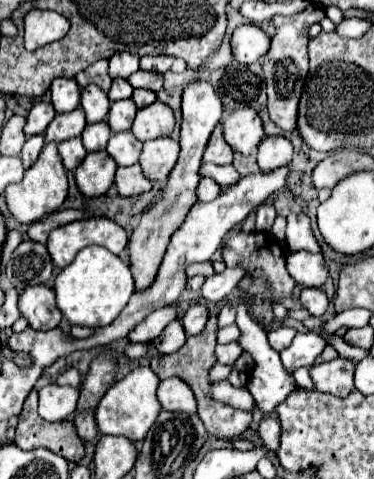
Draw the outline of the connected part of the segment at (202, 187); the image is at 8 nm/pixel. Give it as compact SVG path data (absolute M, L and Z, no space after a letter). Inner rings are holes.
M201 177L196 190L197 200L199 200L199 202L215 200L220 193L221 188L217 182L213 181L213 179L209 177Z

